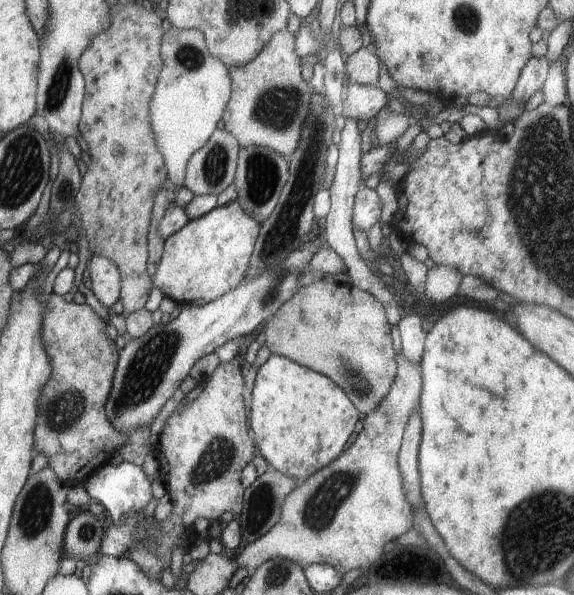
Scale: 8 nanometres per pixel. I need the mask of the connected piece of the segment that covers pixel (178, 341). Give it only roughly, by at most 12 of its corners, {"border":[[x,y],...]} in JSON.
{"border":[[306,240],[260,277],[183,304],[119,351],[105,403],[137,441],[198,359],[300,289]]}

